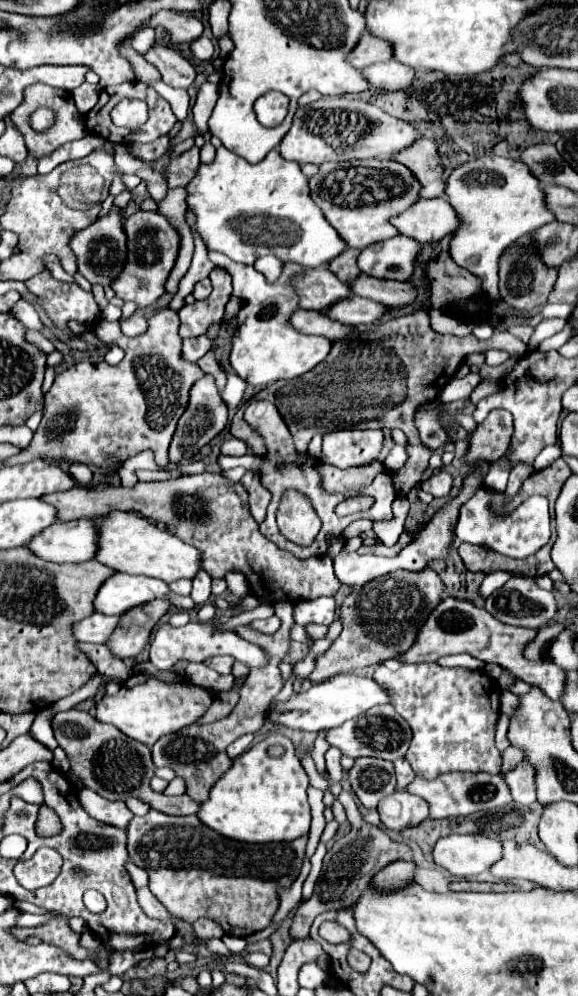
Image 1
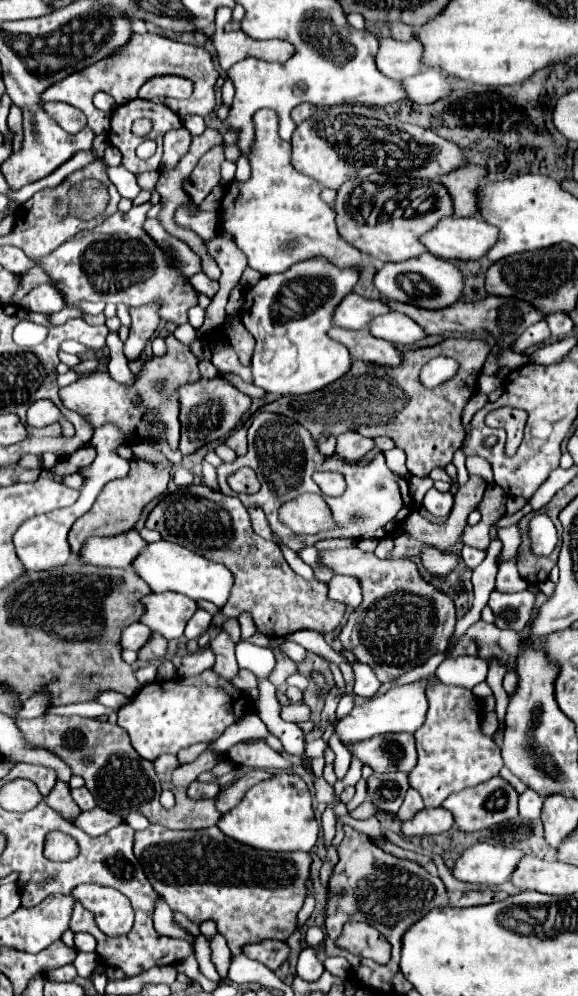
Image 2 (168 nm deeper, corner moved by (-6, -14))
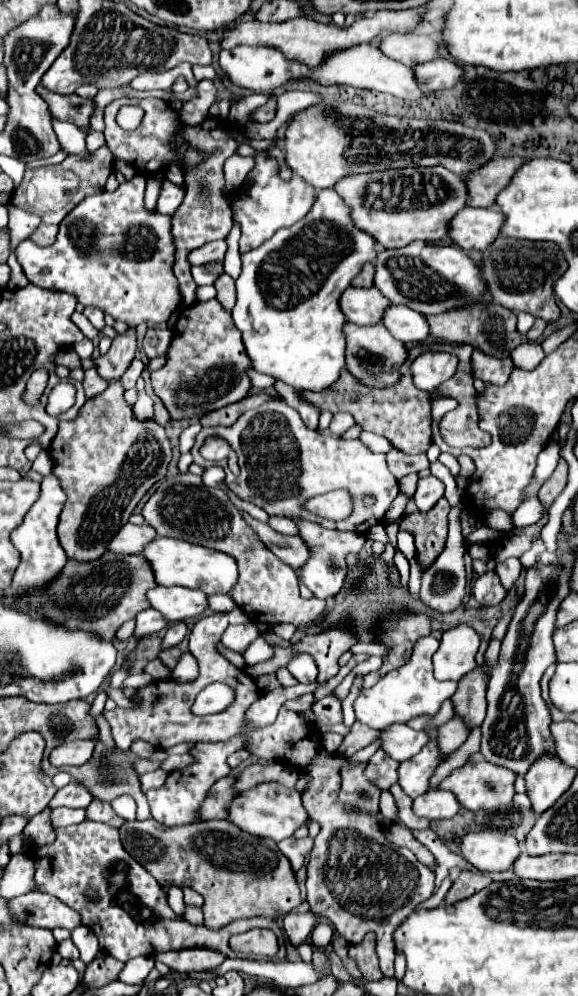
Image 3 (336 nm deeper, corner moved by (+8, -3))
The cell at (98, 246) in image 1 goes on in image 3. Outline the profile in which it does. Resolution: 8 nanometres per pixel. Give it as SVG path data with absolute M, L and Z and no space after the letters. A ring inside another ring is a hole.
M137 173L131 181L121 183L113 193L103 191L85 197L61 221L57 241L53 245L40 247L30 239L22 241L17 247L17 257L27 279L33 285L41 285L43 289L59 289L73 293L77 295L79 303L99 307L115 321L125 321L131 325L165 323L181 303L177 279L173 275L175 243L171 235L171 217L161 215L157 211L149 211L143 205L145 179L145 175Z

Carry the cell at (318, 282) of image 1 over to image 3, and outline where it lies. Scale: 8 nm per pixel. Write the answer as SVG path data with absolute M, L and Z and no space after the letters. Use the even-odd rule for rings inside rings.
M349 287L341 297L341 311L347 321L357 325L377 325L381 323L385 309L391 305L375 287L373 289L357 289Z

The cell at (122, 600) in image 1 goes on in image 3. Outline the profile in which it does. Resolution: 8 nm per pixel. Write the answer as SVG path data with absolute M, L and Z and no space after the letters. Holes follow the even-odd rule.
M155 587L147 593L151 607L165 613L171 623L201 617L207 609L207 595L197 589L185 587Z

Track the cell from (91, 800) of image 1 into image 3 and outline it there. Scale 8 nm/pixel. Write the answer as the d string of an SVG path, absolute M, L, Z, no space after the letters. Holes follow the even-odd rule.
M57 807L51 811L51 827L59 829L59 827L67 827L67 825L75 825L75 823L83 823L85 821L85 811L83 809L67 809L67 807Z

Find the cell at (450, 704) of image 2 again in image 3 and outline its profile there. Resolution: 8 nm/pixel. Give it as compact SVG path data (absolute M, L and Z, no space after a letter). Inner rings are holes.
M427 727L425 731L433 733L433 741L429 741L429 745L425 745L425 749L421 749L421 753L417 753L415 757L411 757L399 765L399 785L411 799L415 799L427 791L429 777L433 775L435 767L441 763L441 757L437 751L437 729Z

